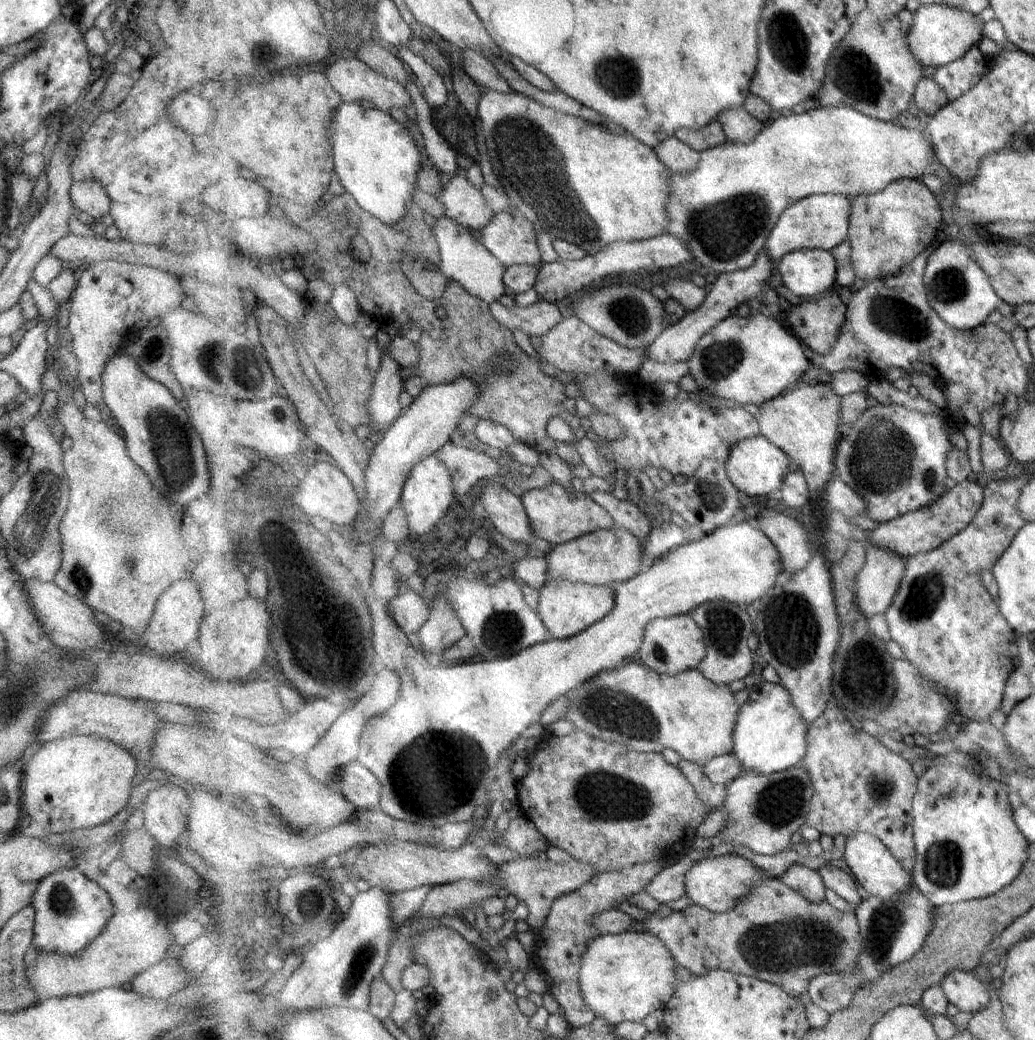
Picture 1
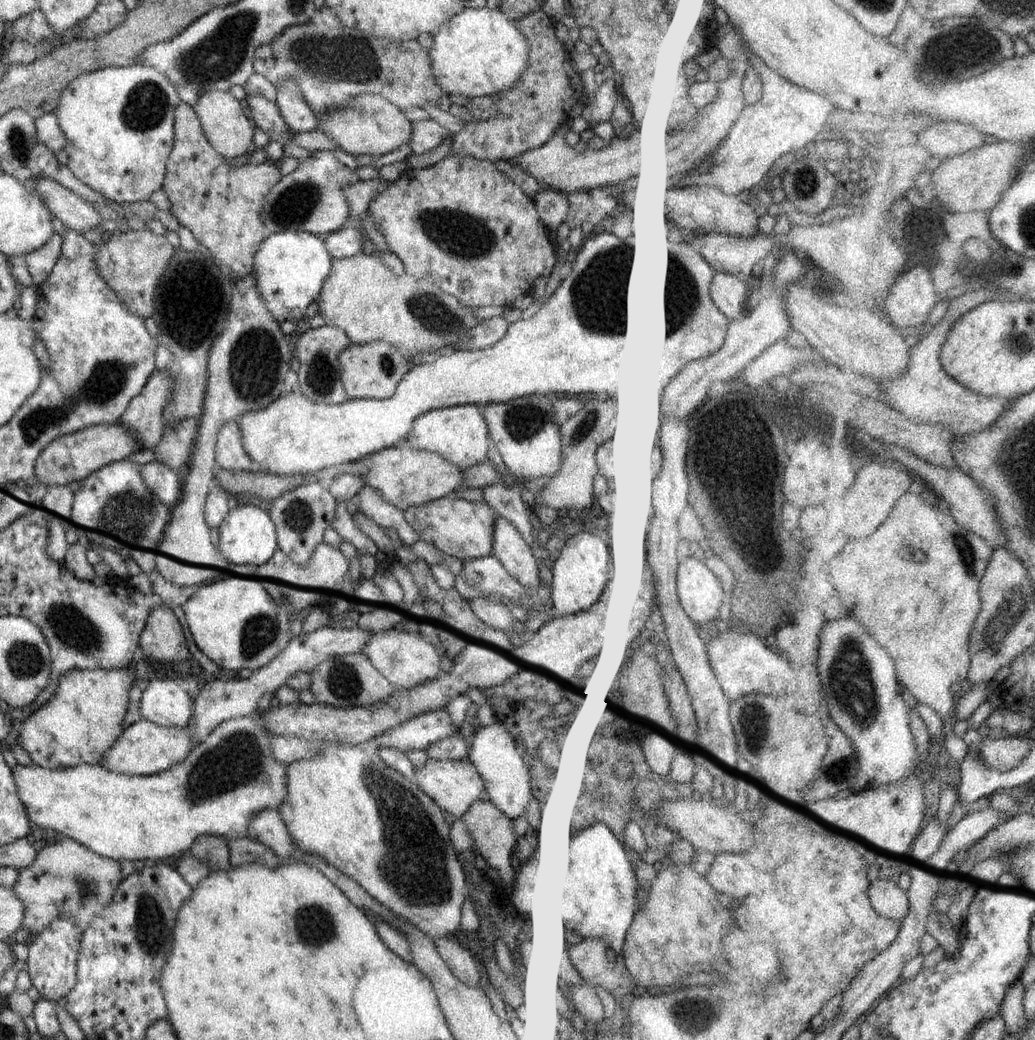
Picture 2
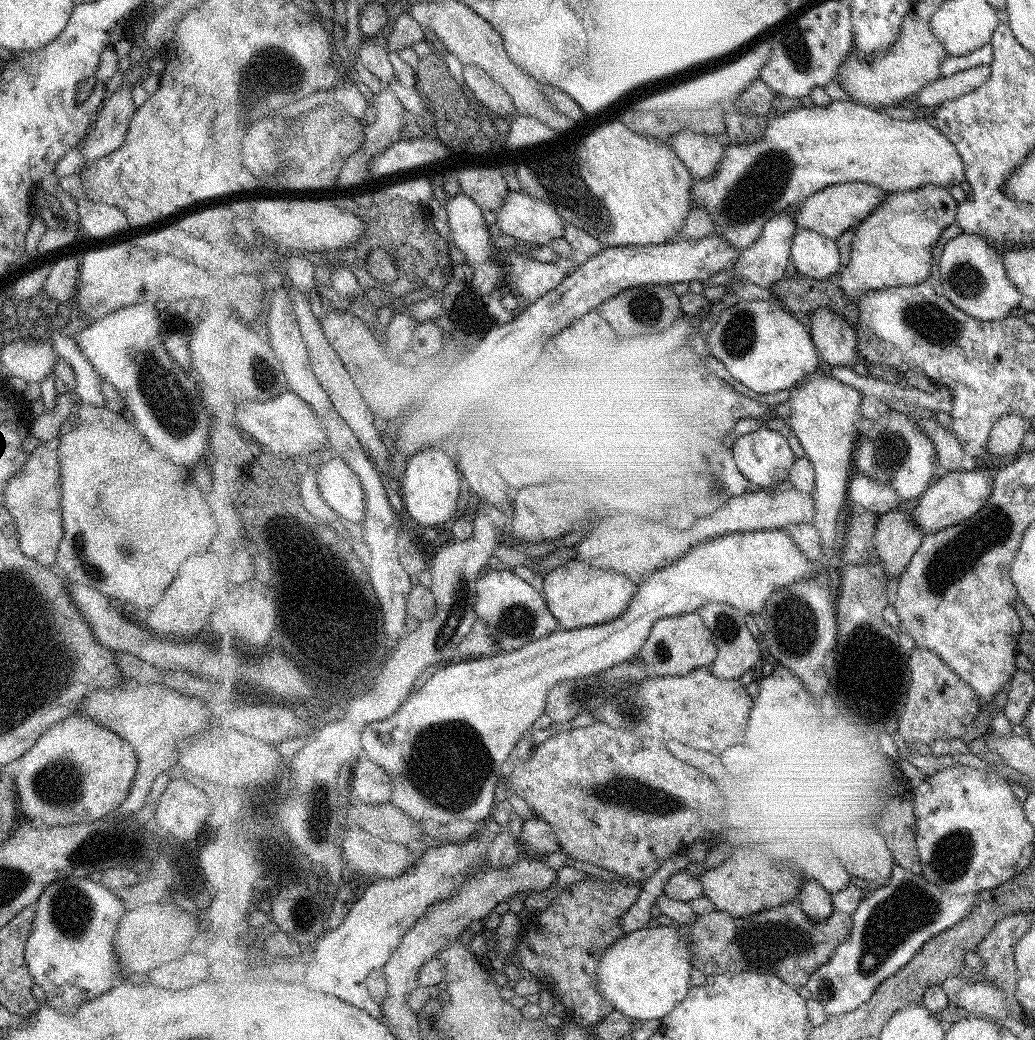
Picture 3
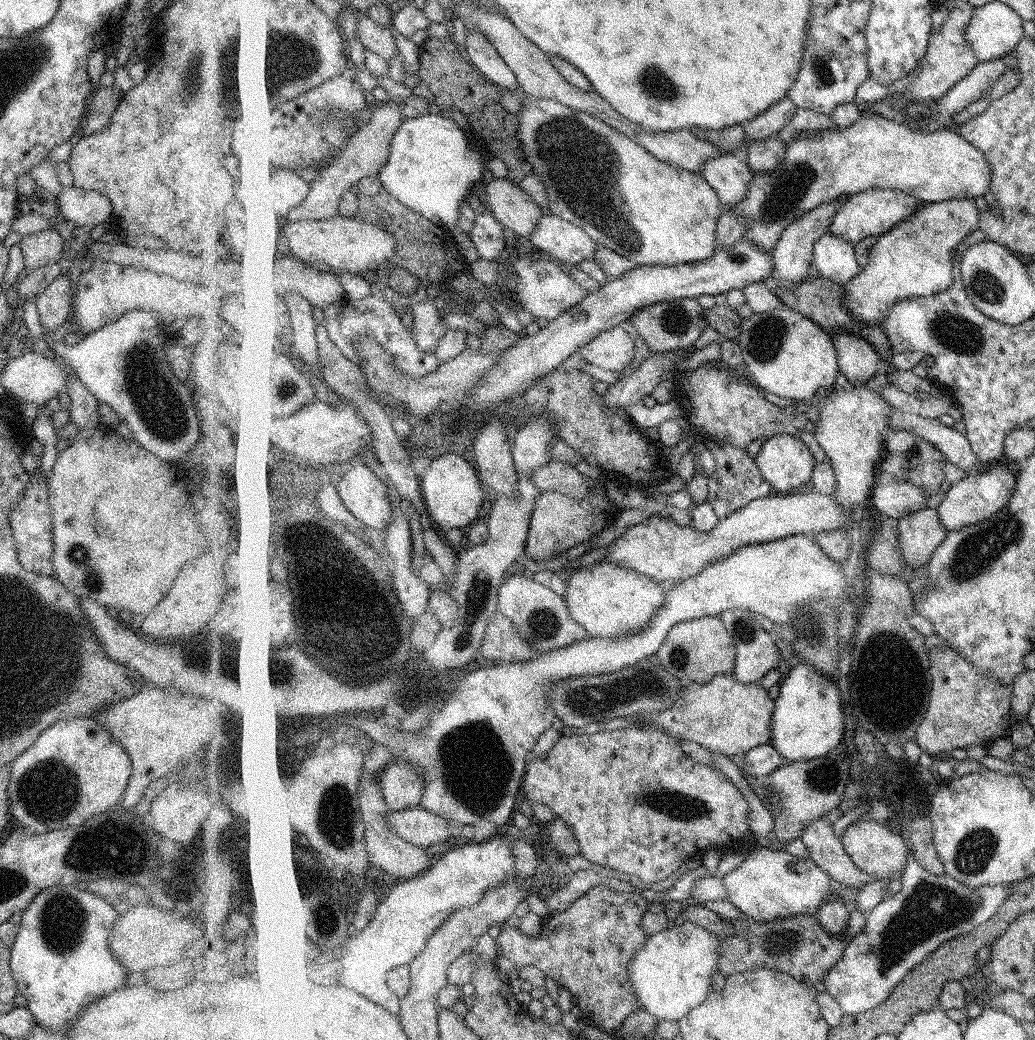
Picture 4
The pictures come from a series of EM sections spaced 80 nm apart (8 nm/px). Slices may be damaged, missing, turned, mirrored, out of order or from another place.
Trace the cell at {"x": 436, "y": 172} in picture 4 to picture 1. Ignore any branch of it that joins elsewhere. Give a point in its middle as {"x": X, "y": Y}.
{"x": 379, "y": 161}

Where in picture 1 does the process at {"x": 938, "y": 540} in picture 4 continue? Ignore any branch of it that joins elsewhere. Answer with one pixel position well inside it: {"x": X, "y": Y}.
{"x": 878, "y": 585}

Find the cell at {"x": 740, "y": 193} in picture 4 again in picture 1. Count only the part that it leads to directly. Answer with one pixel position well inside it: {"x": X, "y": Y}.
{"x": 680, "y": 159}

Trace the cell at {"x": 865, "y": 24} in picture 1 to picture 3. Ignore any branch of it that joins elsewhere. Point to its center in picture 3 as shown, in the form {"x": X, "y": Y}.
{"x": 915, "y": 63}

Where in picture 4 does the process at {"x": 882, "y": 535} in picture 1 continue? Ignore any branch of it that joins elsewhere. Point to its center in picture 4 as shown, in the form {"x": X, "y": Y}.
{"x": 976, "y": 499}

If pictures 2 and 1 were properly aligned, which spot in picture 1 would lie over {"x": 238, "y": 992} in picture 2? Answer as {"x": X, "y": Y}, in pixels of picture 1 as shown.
{"x": 693, "y": 2}

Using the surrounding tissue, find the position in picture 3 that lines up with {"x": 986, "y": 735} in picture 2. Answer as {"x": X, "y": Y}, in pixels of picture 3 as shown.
{"x": 27, "y": 383}

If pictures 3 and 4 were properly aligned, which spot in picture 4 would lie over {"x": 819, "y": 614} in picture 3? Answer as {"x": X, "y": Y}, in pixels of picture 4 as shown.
{"x": 836, "y": 618}

